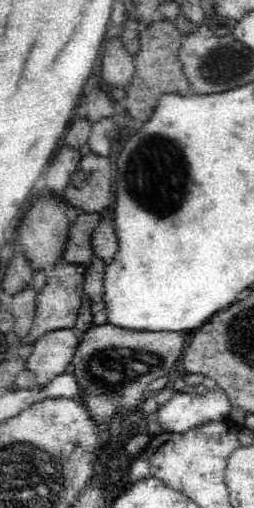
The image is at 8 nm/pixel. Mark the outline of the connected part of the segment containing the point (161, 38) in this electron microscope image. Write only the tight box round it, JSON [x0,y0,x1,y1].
[122,18,190,122]

